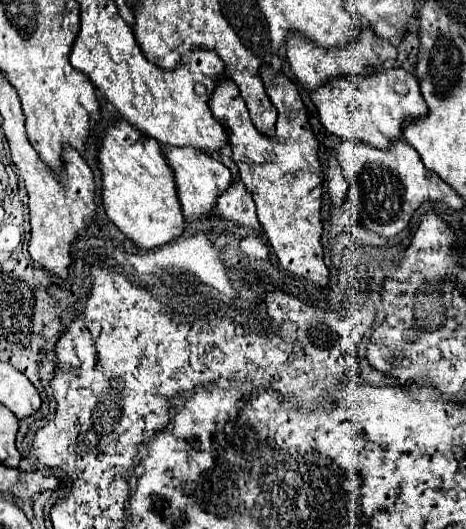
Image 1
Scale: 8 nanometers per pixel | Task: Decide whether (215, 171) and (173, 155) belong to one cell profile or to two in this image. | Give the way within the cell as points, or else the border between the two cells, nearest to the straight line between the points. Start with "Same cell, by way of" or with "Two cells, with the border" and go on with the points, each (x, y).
Same cell, by way of (214, 168)

